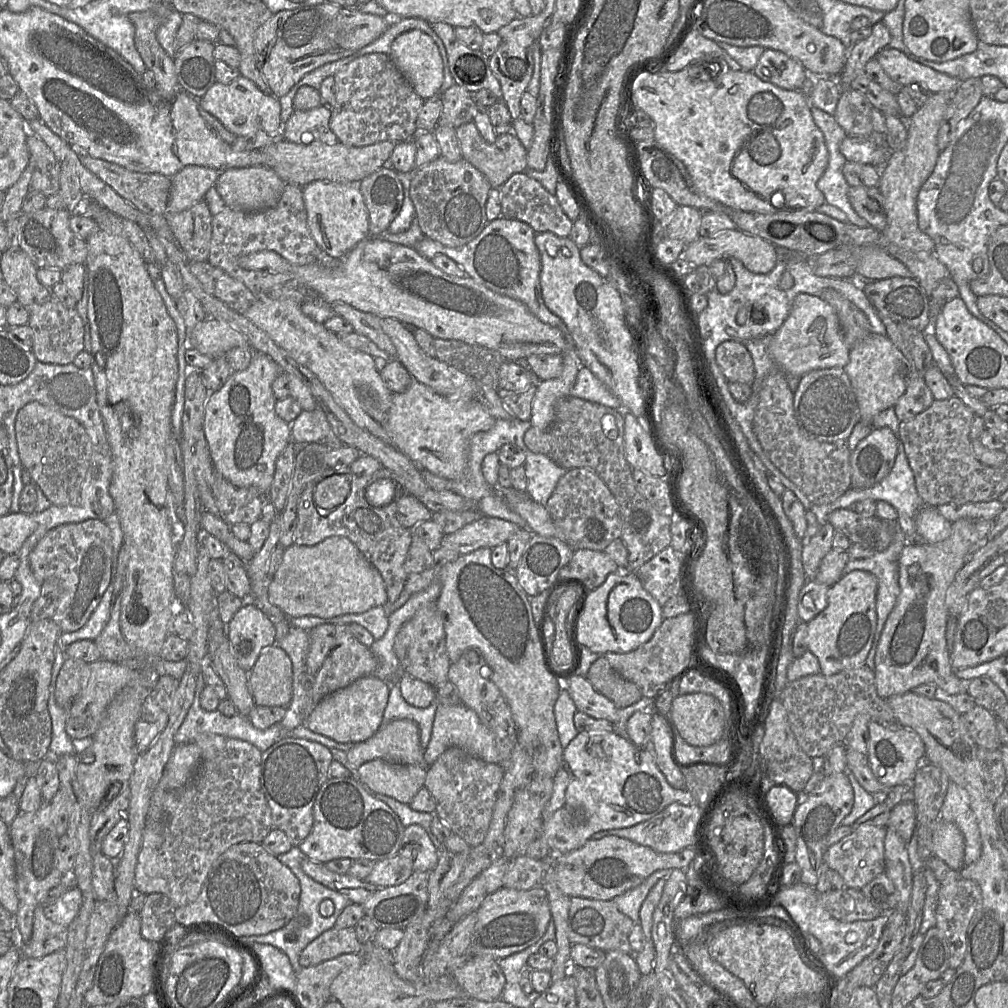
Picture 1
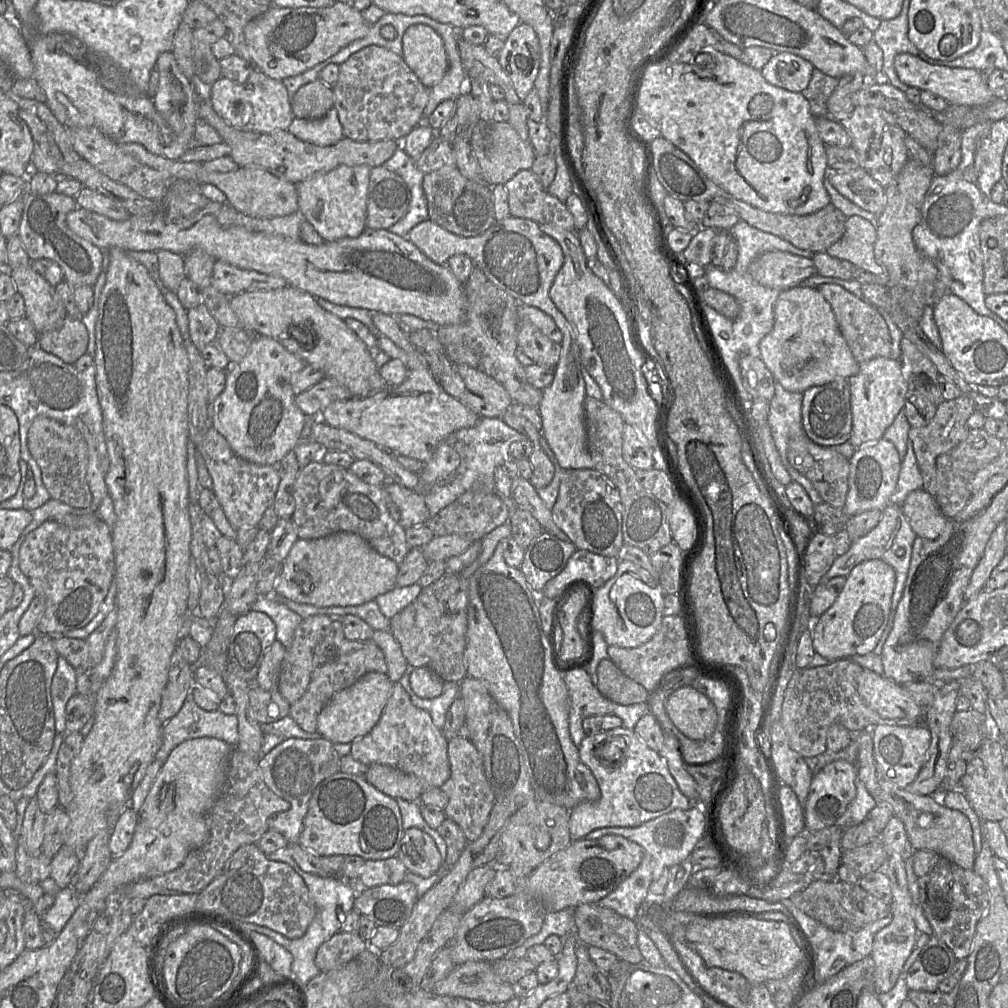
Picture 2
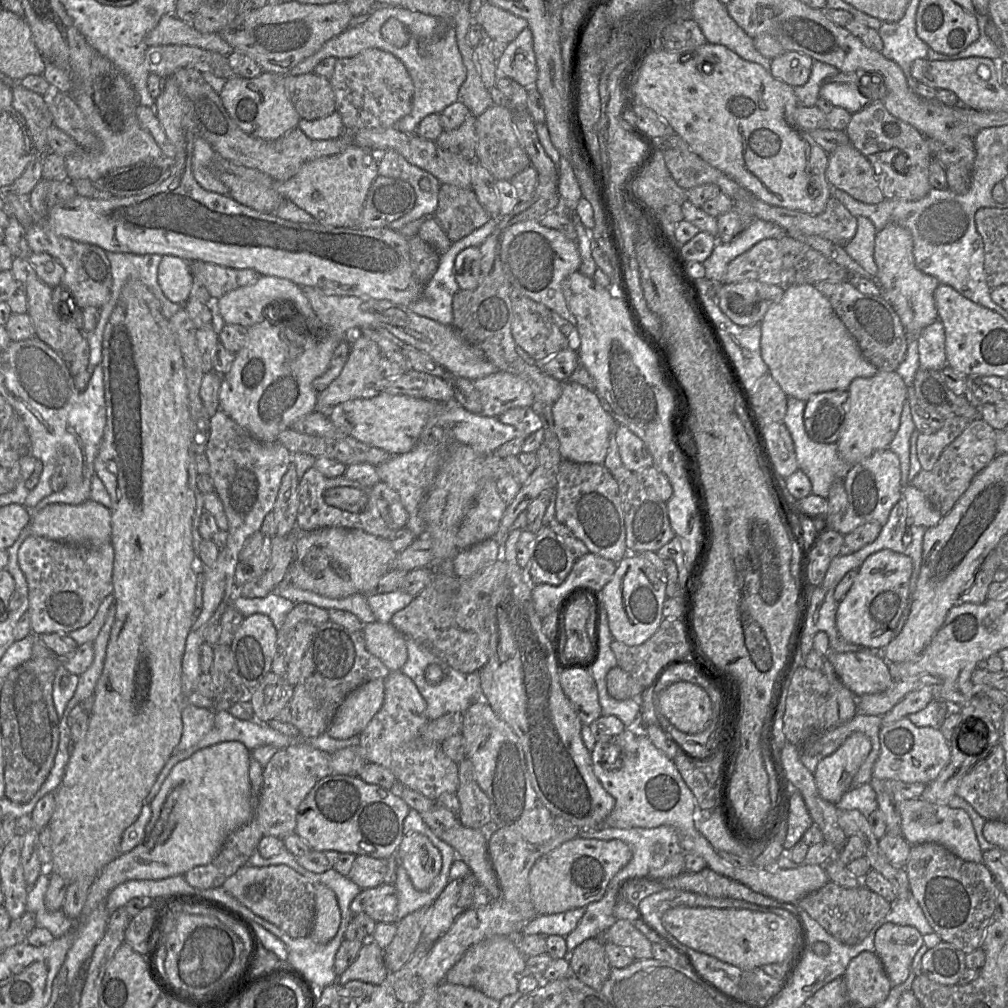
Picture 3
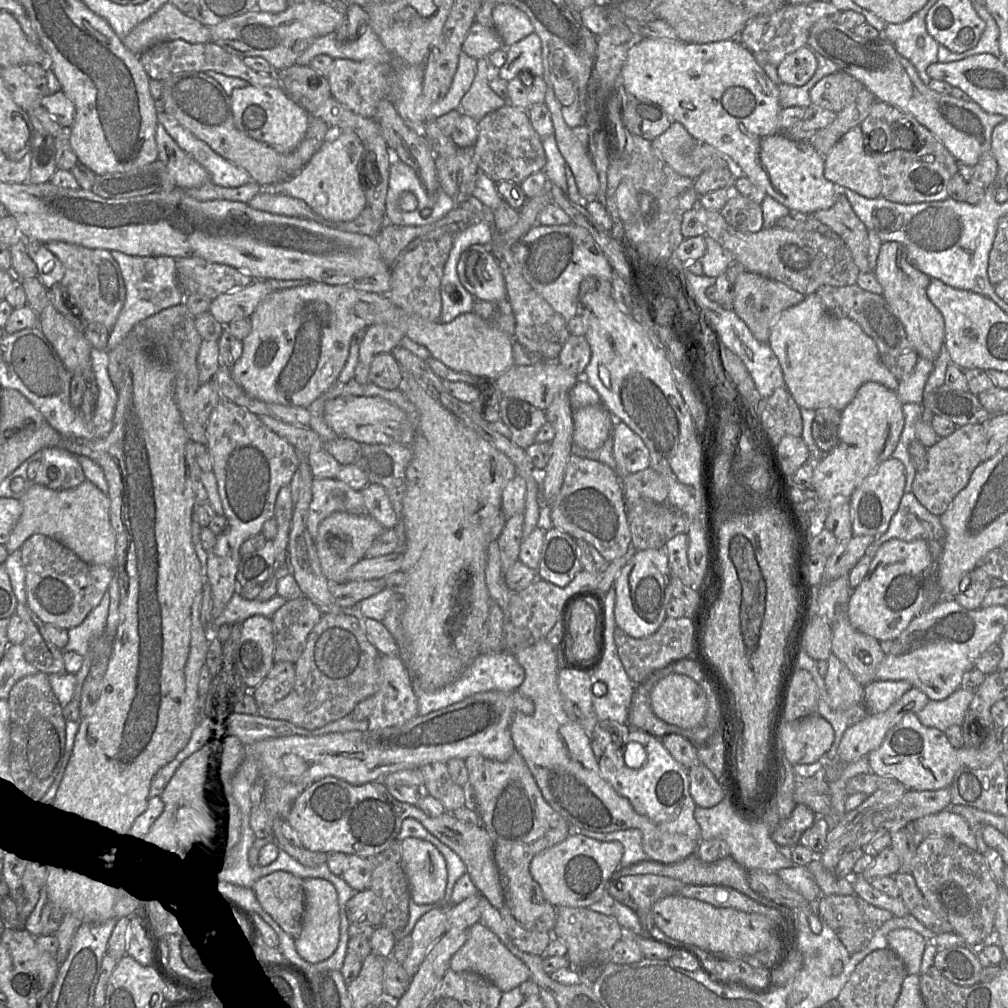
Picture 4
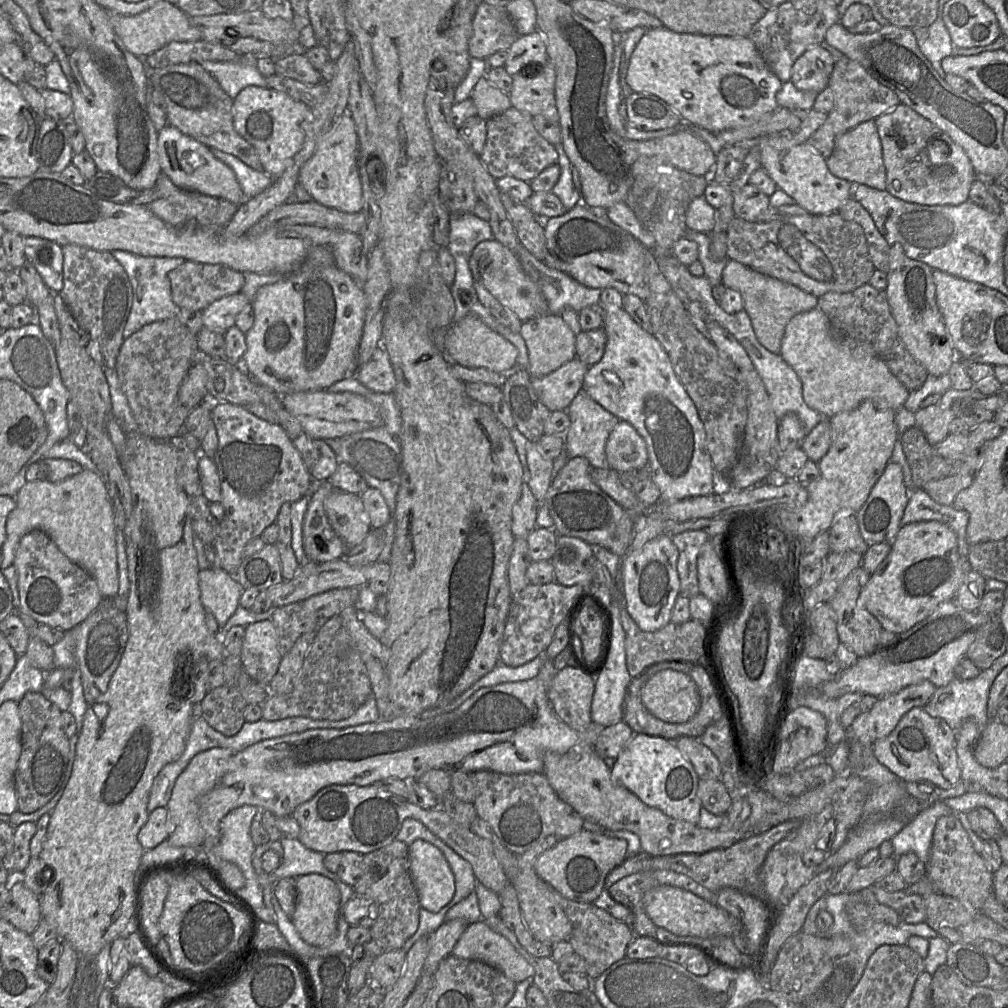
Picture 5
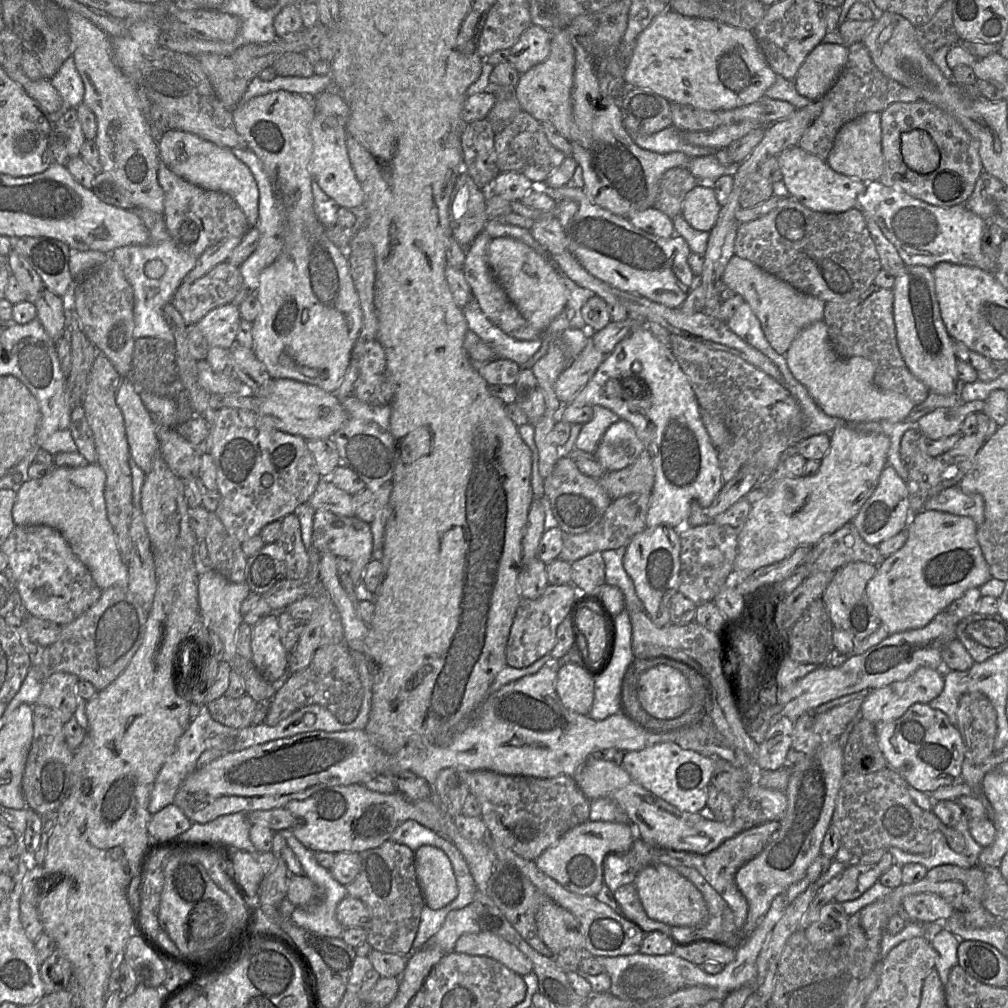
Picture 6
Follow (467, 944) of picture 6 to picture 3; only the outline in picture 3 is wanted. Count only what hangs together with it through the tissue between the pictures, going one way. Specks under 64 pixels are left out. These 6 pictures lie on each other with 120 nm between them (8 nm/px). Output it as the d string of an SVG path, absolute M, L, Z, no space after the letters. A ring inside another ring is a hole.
M492 936L470 947L447 972L444 981L473 987L500 1001L518 991L520 979L526 974L525 956L508 936Z

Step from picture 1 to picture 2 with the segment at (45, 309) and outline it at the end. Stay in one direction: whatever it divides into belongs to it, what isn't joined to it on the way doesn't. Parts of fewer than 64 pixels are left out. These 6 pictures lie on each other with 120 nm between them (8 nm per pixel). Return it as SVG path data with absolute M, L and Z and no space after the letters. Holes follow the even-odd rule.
M67 316L60 326L38 334L37 346L65 363L74 365L87 353L88 340L88 332L83 322Z

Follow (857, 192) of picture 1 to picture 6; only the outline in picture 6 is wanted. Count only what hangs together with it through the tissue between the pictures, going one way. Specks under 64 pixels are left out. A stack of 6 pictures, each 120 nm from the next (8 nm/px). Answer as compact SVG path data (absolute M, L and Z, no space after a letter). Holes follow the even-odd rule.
M868 112L844 124L835 136L826 162L835 172L865 183L879 180L883 173L880 113Z

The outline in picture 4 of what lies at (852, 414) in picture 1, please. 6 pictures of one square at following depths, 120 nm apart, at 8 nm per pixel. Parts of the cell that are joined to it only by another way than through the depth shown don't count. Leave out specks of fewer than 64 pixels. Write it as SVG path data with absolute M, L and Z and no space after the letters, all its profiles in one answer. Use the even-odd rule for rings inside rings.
M831 407L815 410L812 423L812 437L817 446L824 452L830 452L837 442L841 411Z

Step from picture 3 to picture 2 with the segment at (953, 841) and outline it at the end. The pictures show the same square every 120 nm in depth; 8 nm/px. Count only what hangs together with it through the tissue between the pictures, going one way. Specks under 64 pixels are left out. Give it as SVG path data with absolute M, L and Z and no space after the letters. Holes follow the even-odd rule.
M881 780L879 785L880 801L889 804L894 815L902 820L914 850L934 851L964 869L973 868L976 858L973 832L965 814L959 810L947 808L933 795L916 794L885 780Z

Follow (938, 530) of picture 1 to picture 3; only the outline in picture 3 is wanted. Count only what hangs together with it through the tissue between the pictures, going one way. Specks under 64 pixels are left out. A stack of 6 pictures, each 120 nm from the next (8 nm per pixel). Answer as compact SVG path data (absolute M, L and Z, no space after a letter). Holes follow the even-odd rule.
M908 484L902 489L902 496L907 502L907 526L923 526L928 529L941 521L943 516L918 488Z

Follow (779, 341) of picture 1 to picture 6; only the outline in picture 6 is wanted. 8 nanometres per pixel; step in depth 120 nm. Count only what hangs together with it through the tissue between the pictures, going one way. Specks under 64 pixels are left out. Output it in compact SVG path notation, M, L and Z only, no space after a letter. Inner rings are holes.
M824 321L804 328L785 353L787 366L808 391L815 404L827 415L849 423L904 420L914 403L905 395L882 390L874 382L876 365L864 357L842 358L833 350Z

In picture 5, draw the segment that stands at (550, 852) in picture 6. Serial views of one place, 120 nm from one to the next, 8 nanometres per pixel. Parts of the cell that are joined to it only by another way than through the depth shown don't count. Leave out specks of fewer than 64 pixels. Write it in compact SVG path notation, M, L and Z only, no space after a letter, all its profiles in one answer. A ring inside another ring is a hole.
M584 829L558 840L535 861L538 877L563 897L581 903L593 903L605 888L605 878L627 858L626 840L608 837Z

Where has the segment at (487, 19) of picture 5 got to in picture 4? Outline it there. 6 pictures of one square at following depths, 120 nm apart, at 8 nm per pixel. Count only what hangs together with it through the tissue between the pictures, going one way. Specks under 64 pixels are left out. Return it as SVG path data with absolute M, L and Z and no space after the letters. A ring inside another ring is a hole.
M474 21L470 27L462 50L475 59L487 58L492 52L504 47L504 43L493 27L486 27Z

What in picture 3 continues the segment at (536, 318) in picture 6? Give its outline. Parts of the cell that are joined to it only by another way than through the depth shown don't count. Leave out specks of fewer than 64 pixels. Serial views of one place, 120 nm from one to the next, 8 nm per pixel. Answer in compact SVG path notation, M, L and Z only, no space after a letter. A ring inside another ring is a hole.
M467 247L457 254L453 265L453 275L460 289L474 290L477 288L481 276L479 247Z

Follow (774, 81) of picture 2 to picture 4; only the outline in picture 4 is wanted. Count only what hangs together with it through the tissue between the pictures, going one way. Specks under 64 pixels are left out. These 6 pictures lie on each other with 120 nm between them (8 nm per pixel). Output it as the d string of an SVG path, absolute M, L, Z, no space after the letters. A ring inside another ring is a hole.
M807 45L787 55L777 66L781 83L803 86L810 81L817 69L814 51Z

